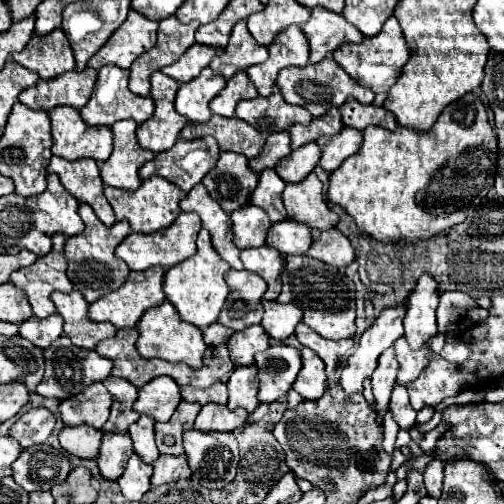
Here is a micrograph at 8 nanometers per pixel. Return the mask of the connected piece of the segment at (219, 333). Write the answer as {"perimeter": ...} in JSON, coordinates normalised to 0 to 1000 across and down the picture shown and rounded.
{"perimeter":[[[421,641],[413,653],[405,653],[405,677],[409,677],[409,685],[440,685],[456,673],[460,661],[464,661],[460,653],[452,653],[437,641]]]}

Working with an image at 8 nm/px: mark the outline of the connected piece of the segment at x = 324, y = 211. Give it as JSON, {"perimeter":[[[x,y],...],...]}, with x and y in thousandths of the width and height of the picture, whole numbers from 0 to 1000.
{"perimeter":[[[615,343],[595,363],[571,363],[560,383],[571,431],[595,442],[611,442],[623,454],[655,454],[675,431],[647,407],[639,387],[639,363],[627,343]]]}

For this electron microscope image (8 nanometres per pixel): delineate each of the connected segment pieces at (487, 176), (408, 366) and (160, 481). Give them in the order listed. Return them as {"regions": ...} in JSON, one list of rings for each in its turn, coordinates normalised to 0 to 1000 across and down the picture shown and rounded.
{"regions":[[[[925,185],[893,204],[857,248],[857,256],[825,260],[790,248],[782,260],[734,248],[722,256],[722,280],[706,308],[690,312],[655,343],[651,395],[702,431],[706,446],[746,478],[825,478],[861,470],[881,454],[921,438],[964,395],[980,371],[988,315],[988,276],[968,244],[956,196]]],[[[794,669],[782,685],[782,696],[786,696],[786,712],[794,720],[794,736],[790,736],[790,748],[786,748],[786,760],[790,764],[810,764],[817,760],[833,740],[837,732],[849,724],[849,704],[853,704],[853,692],[841,688],[841,692],[829,692],[829,696],[817,696],[810,692],[810,681],[802,677],[802,669]]],[[[317,903],[302,919],[302,927],[306,927],[306,942],[302,942],[298,958],[306,966],[341,958],[341,954],[357,954],[357,950],[373,950],[381,942],[365,903]]]]}

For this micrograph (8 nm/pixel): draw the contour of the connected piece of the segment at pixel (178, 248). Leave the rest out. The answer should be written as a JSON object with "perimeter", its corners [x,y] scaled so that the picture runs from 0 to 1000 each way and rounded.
{"perimeter":[[[357,423],[357,431],[333,454],[317,454],[310,462],[262,458],[230,490],[230,506],[238,514],[246,514],[262,538],[290,538],[294,530],[306,530],[306,526],[321,526],[321,530],[337,534],[337,530],[353,526],[357,518],[365,518],[389,502],[389,470],[393,470],[397,450],[401,450],[401,438],[389,423]]]}

